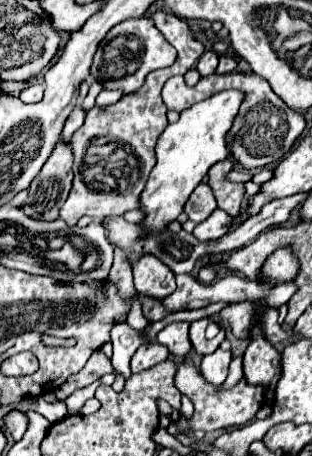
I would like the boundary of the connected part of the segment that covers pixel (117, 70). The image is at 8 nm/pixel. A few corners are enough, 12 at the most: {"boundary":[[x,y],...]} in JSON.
{"boundary":[[150,18],[116,24],[92,78],[126,94],[176,60]]}

